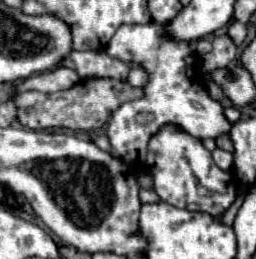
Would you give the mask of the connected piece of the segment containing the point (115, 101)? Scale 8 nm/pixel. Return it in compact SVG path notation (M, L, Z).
M82 79L74 87L58 93L40 93L26 91L16 97L18 119L28 129L72 129L72 131L90 131L100 129L108 123L112 113L128 101L140 99L144 87L132 87L128 81L118 79Z

